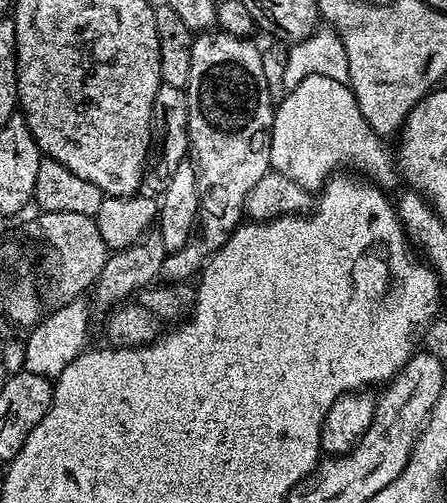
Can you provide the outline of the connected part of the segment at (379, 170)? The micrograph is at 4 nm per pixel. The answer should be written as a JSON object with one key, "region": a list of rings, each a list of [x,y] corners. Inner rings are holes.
{"region":[[[308,75],[277,102],[270,167],[309,191],[321,190],[339,171],[357,171],[387,187],[394,181],[394,157],[386,145],[364,119],[347,82],[328,79],[328,75]]]}

